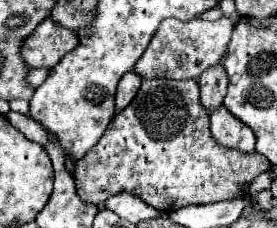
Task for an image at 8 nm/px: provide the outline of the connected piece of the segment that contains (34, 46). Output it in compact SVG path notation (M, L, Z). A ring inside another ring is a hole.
M47 19L21 43L19 51L29 69L51 69L65 53L75 49L77 41L77 31L65 29Z

